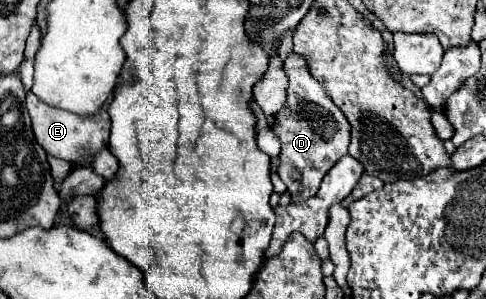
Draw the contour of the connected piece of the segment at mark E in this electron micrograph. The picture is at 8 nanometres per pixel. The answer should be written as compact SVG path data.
M33 93L27 95L27 111L31 115L33 121L33 135L35 141L51 155L57 159L65 159L69 163L79 163L79 165L87 165L87 161L83 161L83 153L97 153L99 149L107 147L109 141L109 115L107 115L107 107L103 107L97 115L93 117L79 117L75 113L51 107L43 101L39 101Z

